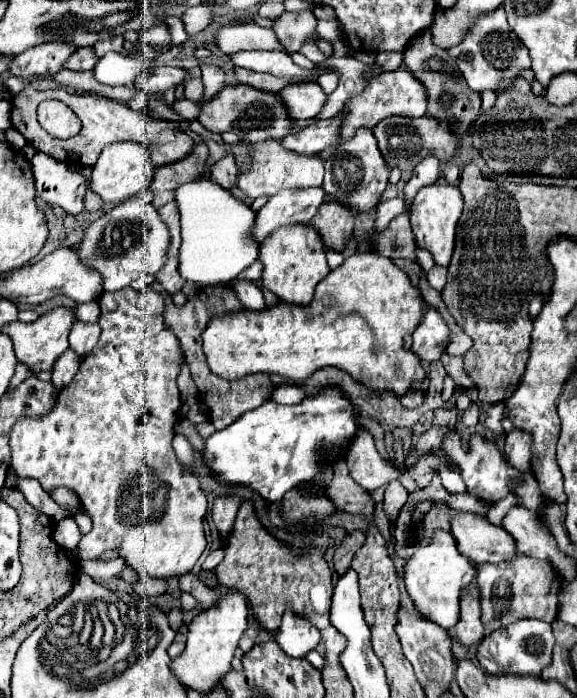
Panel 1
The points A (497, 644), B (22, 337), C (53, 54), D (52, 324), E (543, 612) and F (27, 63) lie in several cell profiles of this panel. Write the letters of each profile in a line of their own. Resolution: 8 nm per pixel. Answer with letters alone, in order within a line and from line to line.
A
B D
C F
E

